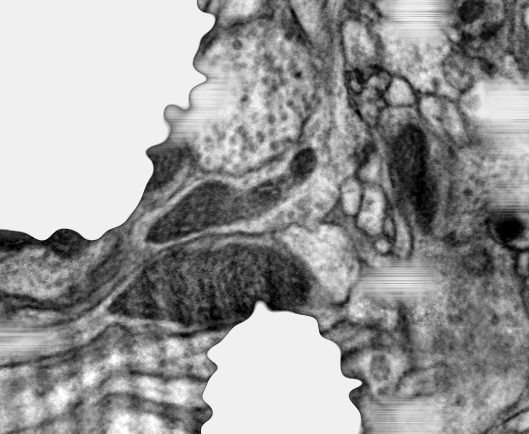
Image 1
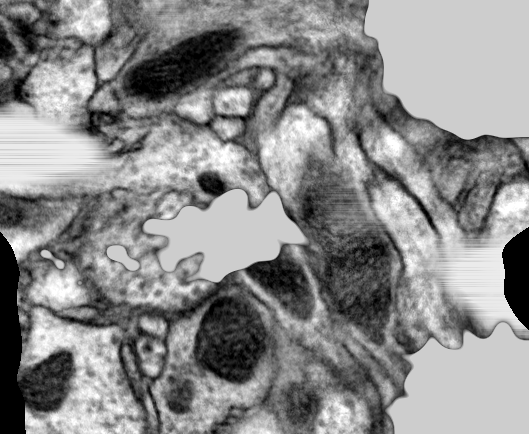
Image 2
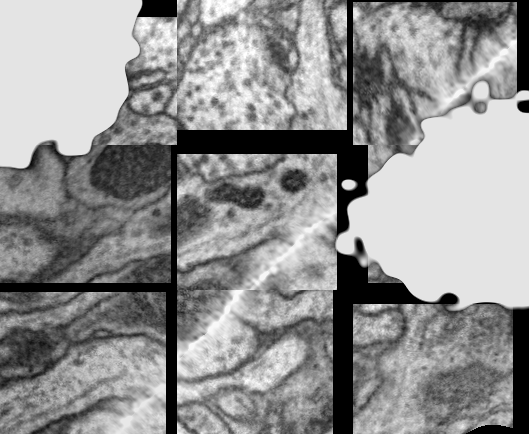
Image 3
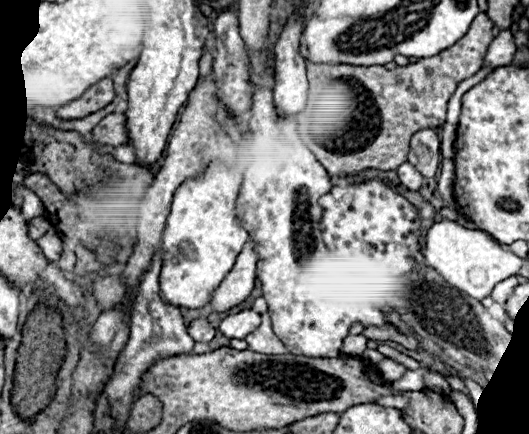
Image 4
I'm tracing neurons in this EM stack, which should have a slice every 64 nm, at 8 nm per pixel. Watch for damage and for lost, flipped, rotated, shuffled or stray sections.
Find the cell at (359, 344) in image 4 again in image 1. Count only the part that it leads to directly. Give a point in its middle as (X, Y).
(369, 111)

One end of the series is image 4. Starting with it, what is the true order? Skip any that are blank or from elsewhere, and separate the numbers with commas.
4, 3, 2, 1

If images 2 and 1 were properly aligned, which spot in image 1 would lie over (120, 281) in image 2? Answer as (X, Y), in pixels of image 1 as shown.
(226, 59)

